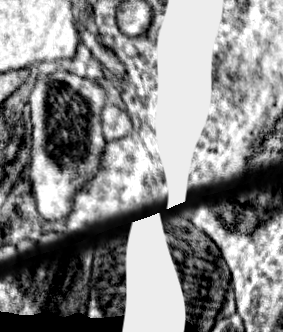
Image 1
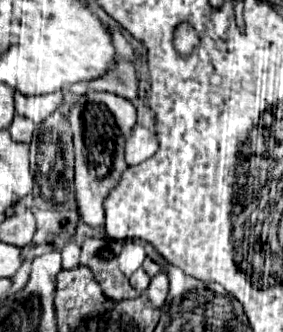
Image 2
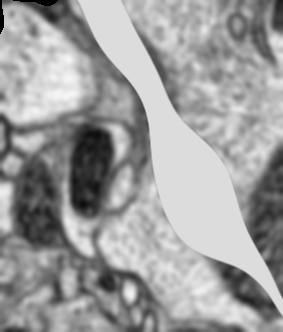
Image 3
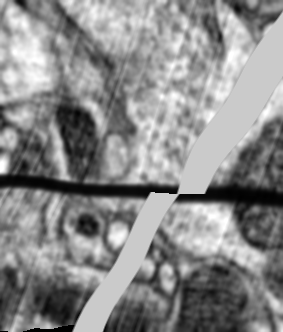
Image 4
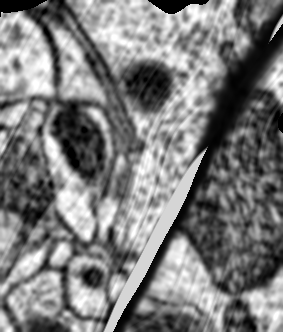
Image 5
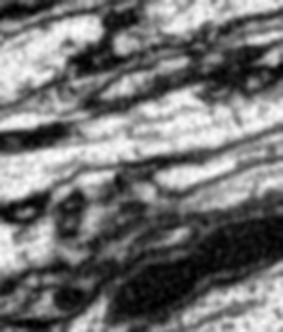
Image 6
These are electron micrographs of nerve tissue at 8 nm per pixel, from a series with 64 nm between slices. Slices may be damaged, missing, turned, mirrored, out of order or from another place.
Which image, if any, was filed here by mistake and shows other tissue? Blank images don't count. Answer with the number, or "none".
6

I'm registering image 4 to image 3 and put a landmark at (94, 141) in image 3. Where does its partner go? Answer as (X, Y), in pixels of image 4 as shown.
(76, 119)

